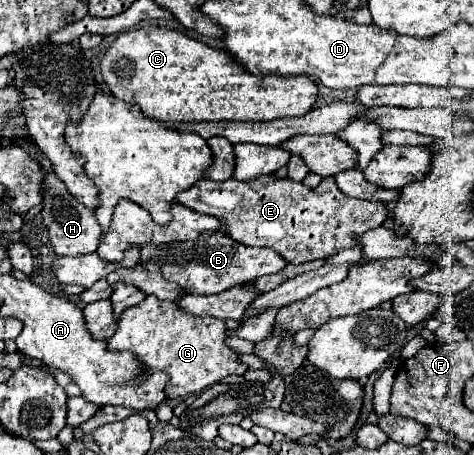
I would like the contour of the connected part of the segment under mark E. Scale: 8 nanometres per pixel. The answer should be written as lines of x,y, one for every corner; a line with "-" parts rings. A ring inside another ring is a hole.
260,176
250,184
202,178
186,192
180,192
176,202
200,214
218,218
224,224
224,232
236,242
272,248
290,264
328,258
344,248
352,248
352,234
378,228
386,220
386,206
382,202
350,198
338,190
334,178
324,178
314,190
308,190
302,182
292,182
288,178
278,180
274,176

